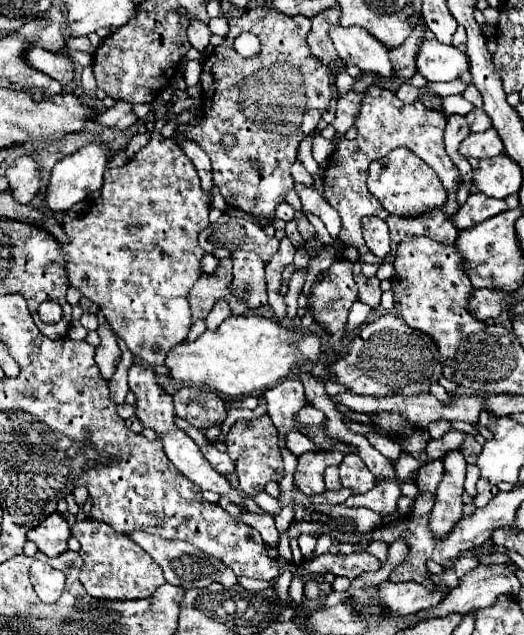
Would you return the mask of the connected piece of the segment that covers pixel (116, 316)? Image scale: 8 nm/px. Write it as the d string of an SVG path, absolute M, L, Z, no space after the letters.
M153 132L151 134L151 140L145 148L141 148L133 160L121 168L115 168L115 170L107 170L107 174L103 176L103 188L101 188L101 196L95 200L95 204L79 218L65 218L63 222L63 230L69 238L67 244L61 244L61 252L67 256L67 278L69 278L69 286L79 289L79 292L89 298L91 302L95 302L107 322L111 324L111 328L117 332L119 338L123 338L123 342L127 344L127 348L135 354L135 356L141 356L149 366L159 366L163 364L167 352L183 342L183 338L187 338L189 330L191 330L191 310L189 310L189 302L187 302L187 296L189 296L189 290L193 288L193 284L199 280L201 276L201 258L203 258L203 250L199 248L197 244L197 236L203 228L209 226L209 196L201 190L199 186L199 176L195 174L195 166L193 162L183 154L183 150L171 140L171 138L163 138L161 134Z

